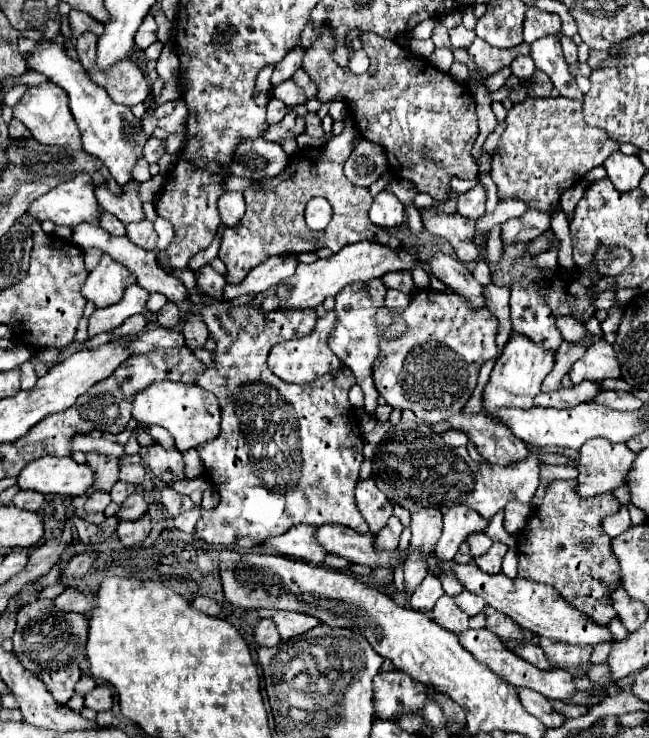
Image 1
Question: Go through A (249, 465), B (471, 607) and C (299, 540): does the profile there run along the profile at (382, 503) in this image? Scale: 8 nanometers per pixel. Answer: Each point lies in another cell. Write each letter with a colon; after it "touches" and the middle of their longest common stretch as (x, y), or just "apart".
A: touches (359, 508)
B: apart
C: apart

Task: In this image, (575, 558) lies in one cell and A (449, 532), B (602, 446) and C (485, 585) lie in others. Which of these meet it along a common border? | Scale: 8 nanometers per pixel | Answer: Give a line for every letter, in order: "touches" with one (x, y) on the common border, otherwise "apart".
A: apart
B: touches (592, 495)
C: touches (563, 599)

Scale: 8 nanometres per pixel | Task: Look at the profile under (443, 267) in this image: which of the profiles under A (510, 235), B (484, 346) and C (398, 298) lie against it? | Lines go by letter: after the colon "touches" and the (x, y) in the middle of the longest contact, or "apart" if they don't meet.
A: apart
B: touches (464, 299)
C: apart

